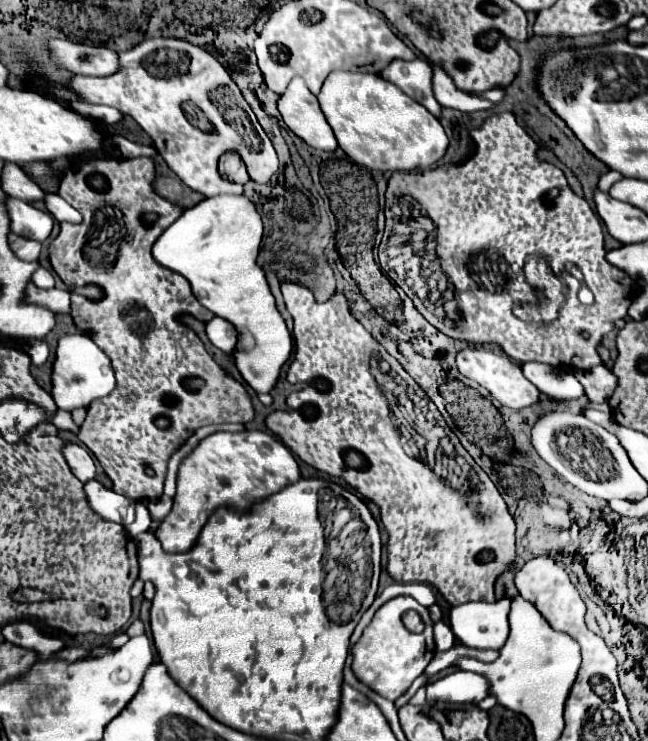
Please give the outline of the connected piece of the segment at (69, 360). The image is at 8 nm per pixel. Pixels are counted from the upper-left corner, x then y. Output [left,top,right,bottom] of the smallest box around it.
[52,334,116,412]

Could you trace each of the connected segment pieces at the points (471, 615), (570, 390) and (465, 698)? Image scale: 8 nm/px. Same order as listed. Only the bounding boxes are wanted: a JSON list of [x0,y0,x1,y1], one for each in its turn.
[[448,600,510,650],[522,362,584,400],[426,672,490,704]]

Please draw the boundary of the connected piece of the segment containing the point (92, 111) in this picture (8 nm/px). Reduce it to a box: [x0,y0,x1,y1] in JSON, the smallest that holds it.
[72,102,124,124]

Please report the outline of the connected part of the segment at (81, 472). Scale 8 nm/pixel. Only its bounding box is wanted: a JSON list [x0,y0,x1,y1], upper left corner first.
[64,442,96,482]

